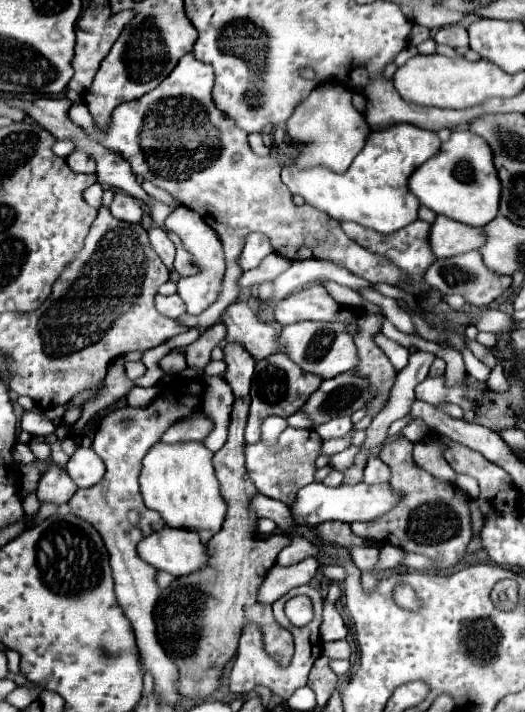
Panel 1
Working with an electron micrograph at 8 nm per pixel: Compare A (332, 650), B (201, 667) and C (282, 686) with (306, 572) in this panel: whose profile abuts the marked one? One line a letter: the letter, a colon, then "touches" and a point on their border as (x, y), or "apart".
A: apart
B: touches (258, 594)
C: touches (288, 591)

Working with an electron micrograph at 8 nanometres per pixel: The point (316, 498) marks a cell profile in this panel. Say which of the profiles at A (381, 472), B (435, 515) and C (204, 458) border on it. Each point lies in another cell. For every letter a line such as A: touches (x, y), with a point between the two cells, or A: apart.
A: touches (374, 484)
B: touches (383, 513)
C: apart

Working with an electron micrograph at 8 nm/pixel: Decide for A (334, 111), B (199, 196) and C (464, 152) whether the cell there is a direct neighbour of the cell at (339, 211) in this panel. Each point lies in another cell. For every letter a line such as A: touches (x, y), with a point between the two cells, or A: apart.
A: touches (329, 167)
B: touches (322, 211)
C: touches (414, 170)

